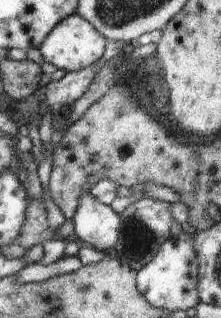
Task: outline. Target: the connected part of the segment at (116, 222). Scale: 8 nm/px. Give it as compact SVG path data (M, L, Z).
M84 194L79 203L73 220L74 238L78 238L82 245L90 246L104 253L110 253L119 241L122 233L122 216L112 210L109 205L100 203L92 194Z

